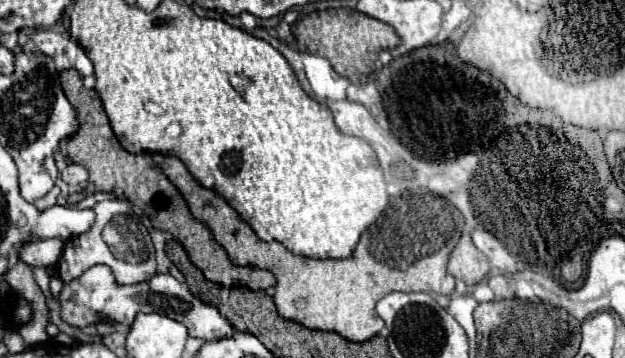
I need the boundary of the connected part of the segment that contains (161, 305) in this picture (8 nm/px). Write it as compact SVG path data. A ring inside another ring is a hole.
M97 264L97 266L89 268L85 274L81 274L79 278L65 284L63 290L59 292L57 300L61 306L63 322L67 322L75 328L99 324L99 322L131 324L135 318L135 310L137 310L137 312L165 314L181 324L185 324L189 330L189 336L205 338L207 342L213 338L227 338L229 334L233 334L231 324L225 318L221 318L221 314L213 306L195 298L189 292L189 288L181 286L171 274L155 274L151 280L145 280L145 282L139 282L133 286L123 286L123 284L119 286L115 282L115 276L109 266Z

